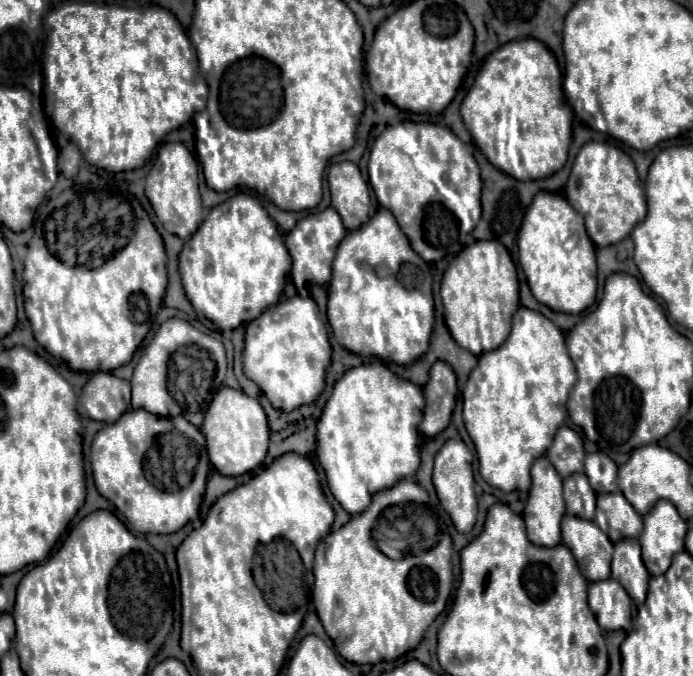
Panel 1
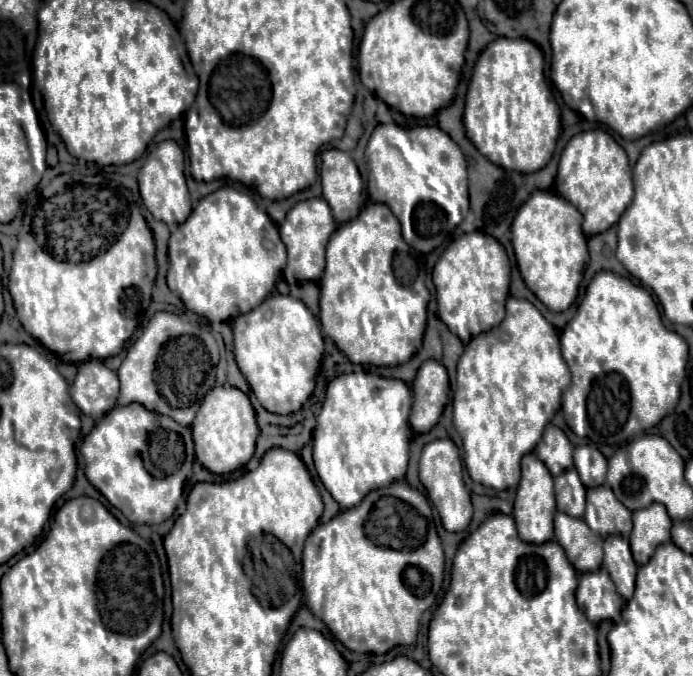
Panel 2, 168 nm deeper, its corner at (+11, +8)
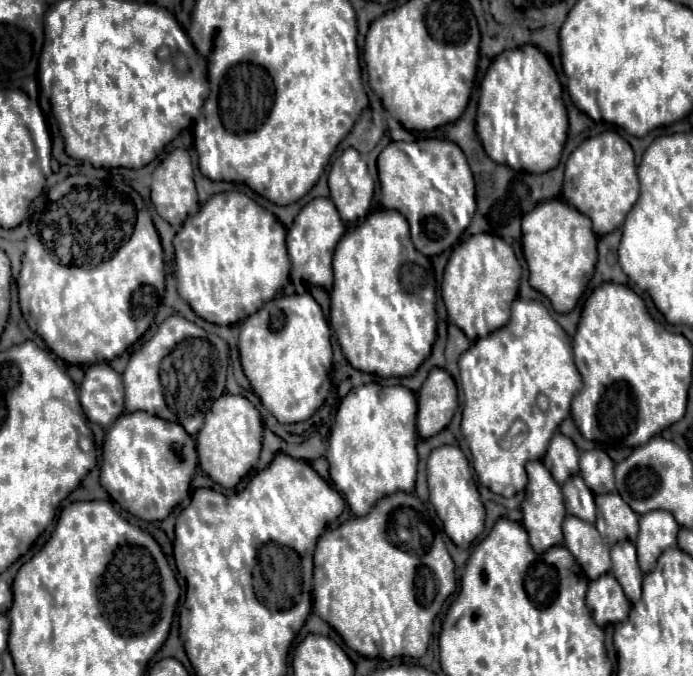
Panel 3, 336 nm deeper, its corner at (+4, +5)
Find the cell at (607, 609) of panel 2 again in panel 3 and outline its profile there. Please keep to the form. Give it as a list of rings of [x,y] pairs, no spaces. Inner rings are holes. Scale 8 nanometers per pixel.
[[[606,573],[600,579],[590,581],[586,593],[586,605],[600,627],[608,623],[626,621],[632,607],[632,603],[626,599],[620,583],[612,573]]]

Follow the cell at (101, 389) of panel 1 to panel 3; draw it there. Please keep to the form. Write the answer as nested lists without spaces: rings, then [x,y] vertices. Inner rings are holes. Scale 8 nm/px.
[[[108,363],[86,367],[86,377],[78,388],[78,395],[86,417],[104,429],[124,413],[122,377]]]

